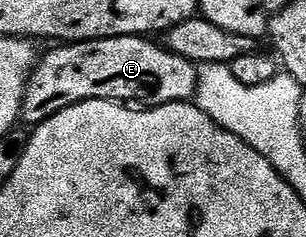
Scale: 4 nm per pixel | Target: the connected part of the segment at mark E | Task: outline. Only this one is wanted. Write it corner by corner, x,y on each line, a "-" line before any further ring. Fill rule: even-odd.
113,36
112,38
104,38
103,40
79,40
77,42
66,42
61,46
54,46
50,53
43,55
35,64
33,72
30,74
30,80
26,83
26,96
22,100
21,119
27,120
30,126
43,124
48,118
52,118
52,114
56,114
60,110
64,110
68,106
76,106
85,100
112,100
115,102
138,102
134,100
143,100
143,105
157,106
160,104
185,104
195,99
198,90
198,65
190,60
180,58
175,52
163,46
161,43
153,44
153,39
145,36

